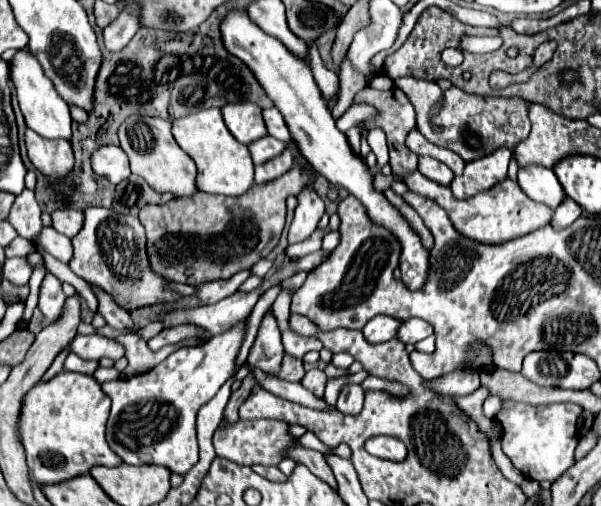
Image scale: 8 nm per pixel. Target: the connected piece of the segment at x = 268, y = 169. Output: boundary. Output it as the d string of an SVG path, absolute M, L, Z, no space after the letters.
M286 146L286 150L282 154L278 154L276 158L272 158L270 162L254 166L254 182L270 182L272 178L286 174L292 168L292 160L294 160L294 154Z

